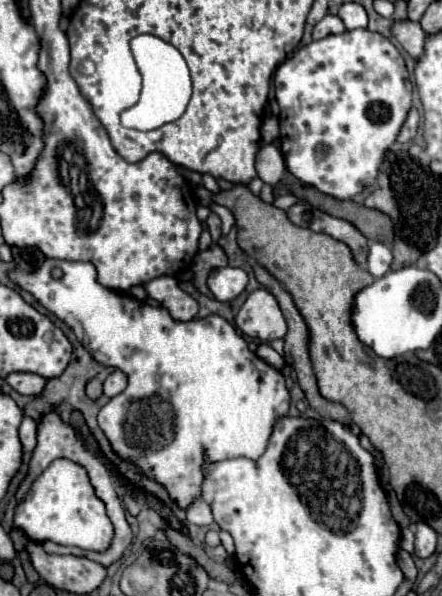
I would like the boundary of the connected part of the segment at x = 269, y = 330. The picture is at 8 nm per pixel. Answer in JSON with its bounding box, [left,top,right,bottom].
[236,288,286,342]

